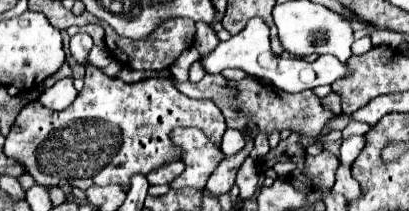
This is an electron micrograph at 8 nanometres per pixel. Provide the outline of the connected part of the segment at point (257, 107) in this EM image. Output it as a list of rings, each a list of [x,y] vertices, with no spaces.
[[[205,74],[203,80],[197,82],[197,84],[191,84],[191,82],[179,84],[175,78],[173,78],[173,84],[179,92],[183,92],[189,98],[213,100],[215,106],[223,112],[227,126],[237,128],[243,134],[245,134],[245,124],[249,120],[255,120],[257,126],[259,126],[259,132],[273,132],[273,130],[289,128],[291,132],[297,132],[297,134],[321,138],[325,128],[327,128],[327,122],[339,116],[339,114],[333,114],[329,108],[325,108],[321,98],[315,96],[311,90],[303,90],[303,92],[297,92],[297,94],[287,94],[287,92],[279,92],[279,88],[275,88],[275,86],[261,84],[253,76],[247,76],[241,82],[233,82],[233,80],[223,78],[221,74],[217,74],[217,76]]]

